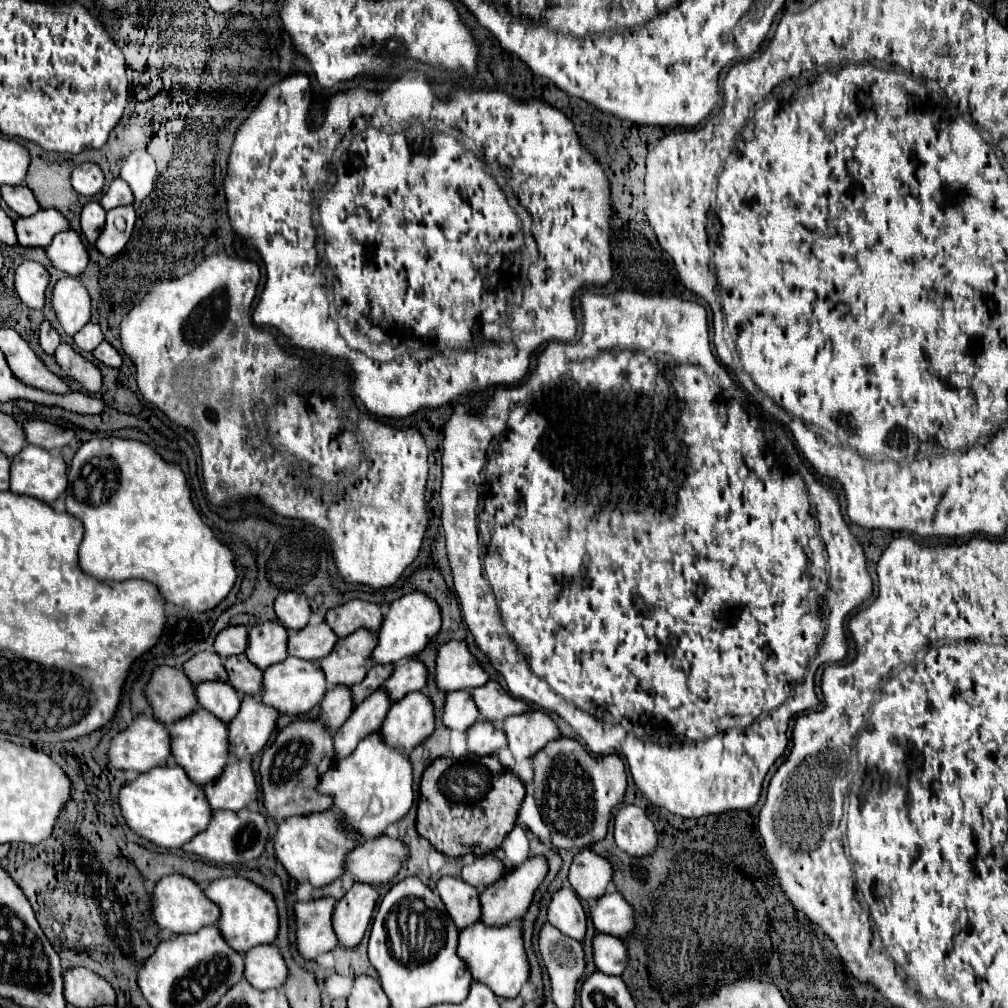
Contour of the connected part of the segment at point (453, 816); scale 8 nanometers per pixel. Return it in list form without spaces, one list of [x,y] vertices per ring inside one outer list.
[[[465,756],[459,760],[439,758],[427,766],[419,786],[419,804],[417,804],[417,832],[429,844],[439,850],[443,856],[461,858],[467,854],[483,856],[495,852],[501,840],[511,832],[517,822],[517,812],[525,796],[525,784],[509,770],[497,762],[497,756]]]

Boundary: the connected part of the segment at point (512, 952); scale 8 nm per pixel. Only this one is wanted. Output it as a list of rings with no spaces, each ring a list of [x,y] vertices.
[[[475,922],[471,928],[459,932],[457,952],[471,972],[471,978],[485,984],[497,998],[515,998],[529,978],[529,962],[521,938],[521,922],[503,928],[487,928],[485,924]]]

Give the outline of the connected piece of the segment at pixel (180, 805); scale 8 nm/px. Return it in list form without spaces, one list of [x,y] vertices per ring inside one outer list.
[[[159,766],[153,768],[145,774],[139,774],[133,782],[127,782],[121,792],[119,792],[119,808],[121,808],[121,816],[125,820],[125,824],[139,836],[149,840],[155,846],[161,848],[181,848],[183,844],[187,844],[193,836],[197,836],[199,832],[203,832],[203,828],[207,828],[209,820],[211,820],[211,808],[203,796],[201,786],[191,784],[191,780],[187,780],[187,776],[183,776],[183,768],[179,766]]]

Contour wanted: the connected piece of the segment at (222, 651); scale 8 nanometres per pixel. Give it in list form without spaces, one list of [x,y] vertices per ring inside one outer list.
[[[229,626],[221,630],[215,638],[215,654],[221,658],[243,654],[243,648],[247,648],[247,628],[245,626]]]

